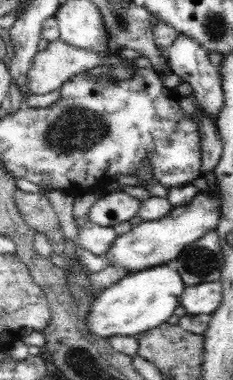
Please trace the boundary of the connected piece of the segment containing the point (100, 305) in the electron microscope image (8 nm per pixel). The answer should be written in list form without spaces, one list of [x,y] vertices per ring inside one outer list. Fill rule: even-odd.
[[[157,264],[143,271],[132,272],[106,287],[103,293],[96,297],[85,318],[85,324],[91,333],[105,339],[116,335],[138,336],[167,322],[174,315],[185,288],[179,272],[170,269],[167,264]]]

